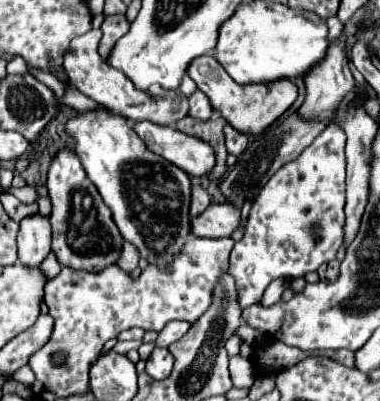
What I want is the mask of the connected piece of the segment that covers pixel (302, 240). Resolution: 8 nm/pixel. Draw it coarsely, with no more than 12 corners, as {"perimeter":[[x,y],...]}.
{"perimeter":[[329,123],[253,201],[231,275],[245,309],[337,257],[345,137]]}

